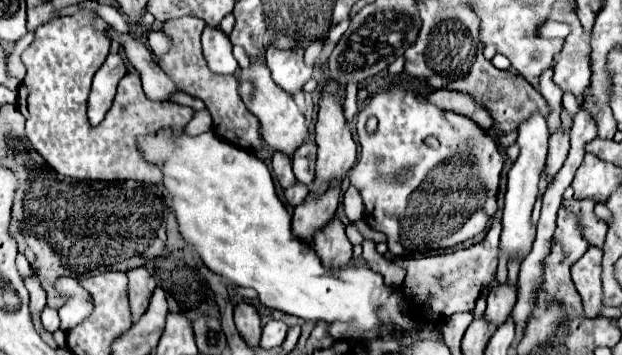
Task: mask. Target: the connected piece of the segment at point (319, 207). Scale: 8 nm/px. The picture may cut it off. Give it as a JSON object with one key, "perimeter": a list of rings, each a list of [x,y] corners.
{"perimeter":[[[334,184],[326,194],[316,196],[308,194],[306,202],[294,208],[292,216],[292,232],[296,238],[300,238],[306,244],[312,244],[314,230],[320,230],[334,218],[334,212],[338,208],[340,198],[340,186]]]}

